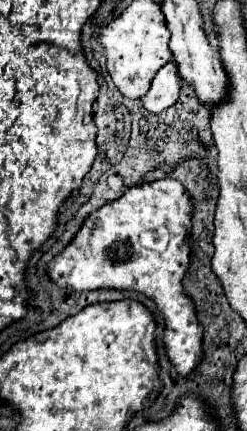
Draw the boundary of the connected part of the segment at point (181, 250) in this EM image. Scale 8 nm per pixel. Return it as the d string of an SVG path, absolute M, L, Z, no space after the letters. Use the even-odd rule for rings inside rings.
M171 177L129 187L119 199L95 209L77 235L47 265L51 281L63 289L129 289L151 297L165 319L165 355L181 377L189 375L201 361L201 335L193 301L183 293L182 280L189 265L187 233L191 229L193 203L183 185ZM155 227L169 229L169 245L163 253L147 251L139 243L139 233Z

